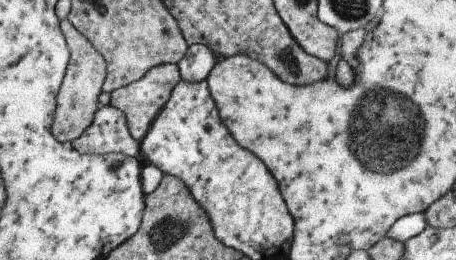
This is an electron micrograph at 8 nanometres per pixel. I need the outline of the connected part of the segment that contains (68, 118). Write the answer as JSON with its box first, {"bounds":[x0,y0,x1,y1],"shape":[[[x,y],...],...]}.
{"bounds":[51,20,107,143],"shape":[[[61,20],[60,28],[70,51],[69,65],[65,72],[63,84],[56,98],[55,123],[51,126],[58,142],[66,143],[76,140],[91,126],[100,103],[103,84],[107,78],[107,64],[95,46],[69,20]]]}

